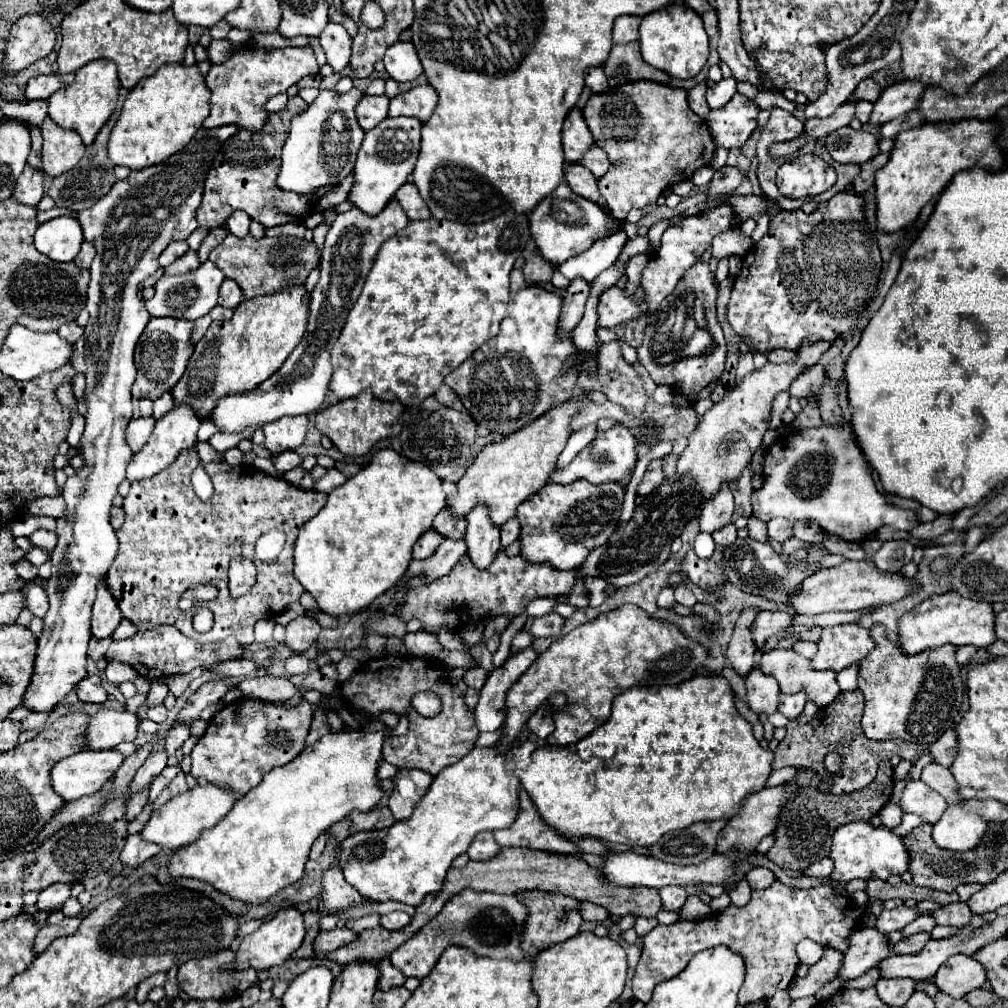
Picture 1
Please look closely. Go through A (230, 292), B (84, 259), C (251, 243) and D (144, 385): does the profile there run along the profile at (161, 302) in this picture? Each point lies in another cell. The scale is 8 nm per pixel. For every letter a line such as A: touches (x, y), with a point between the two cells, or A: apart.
A: touches (218, 291)
B: apart
C: touches (217, 267)
D: touches (172, 317)

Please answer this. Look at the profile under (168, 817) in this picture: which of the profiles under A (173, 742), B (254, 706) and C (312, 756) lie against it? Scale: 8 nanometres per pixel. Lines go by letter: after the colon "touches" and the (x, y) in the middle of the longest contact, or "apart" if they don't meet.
A: apart
B: touches (220, 787)
C: touches (207, 829)

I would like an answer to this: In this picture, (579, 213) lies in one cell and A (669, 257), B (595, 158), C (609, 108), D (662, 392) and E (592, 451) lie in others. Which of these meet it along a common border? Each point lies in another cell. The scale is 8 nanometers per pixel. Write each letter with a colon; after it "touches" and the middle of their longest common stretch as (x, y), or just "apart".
A: apart
B: apart
C: touches (614, 216)
D: apart
E: apart

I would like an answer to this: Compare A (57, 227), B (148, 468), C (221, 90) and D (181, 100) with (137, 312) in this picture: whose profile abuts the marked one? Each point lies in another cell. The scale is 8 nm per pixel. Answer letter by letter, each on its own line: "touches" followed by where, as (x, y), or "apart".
A: touches (81, 228)
B: touches (128, 465)
C: touches (224, 125)
D: touches (171, 156)

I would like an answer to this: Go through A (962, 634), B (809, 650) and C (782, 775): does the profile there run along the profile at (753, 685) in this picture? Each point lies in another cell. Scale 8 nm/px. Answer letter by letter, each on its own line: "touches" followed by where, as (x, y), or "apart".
A: apart
B: apart
C: apart

